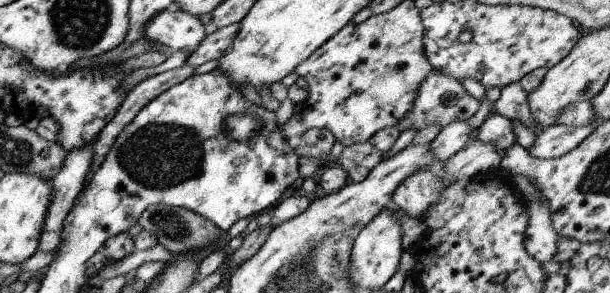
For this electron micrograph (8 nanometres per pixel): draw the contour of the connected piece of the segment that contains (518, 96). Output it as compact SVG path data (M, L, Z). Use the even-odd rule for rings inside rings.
M520 82L511 83L508 87L501 88L500 97L493 103L493 108L487 117L492 113L498 113L510 121L518 121L524 127L528 127L534 135L544 131L544 127L536 125L532 121L532 113L527 101L526 91L520 87Z

